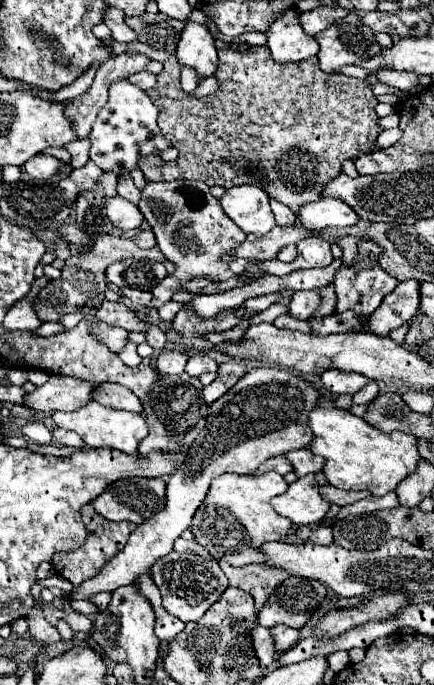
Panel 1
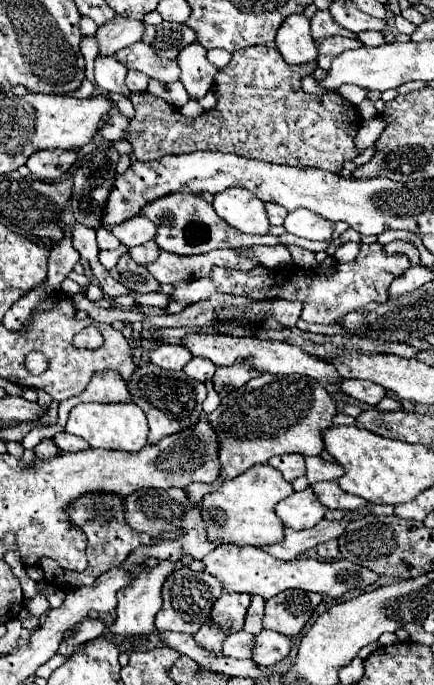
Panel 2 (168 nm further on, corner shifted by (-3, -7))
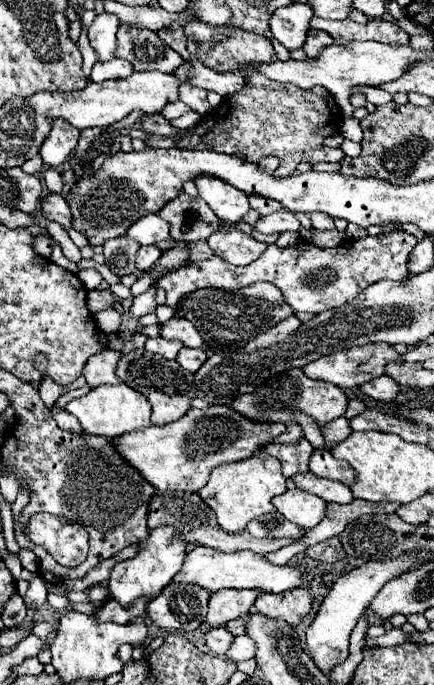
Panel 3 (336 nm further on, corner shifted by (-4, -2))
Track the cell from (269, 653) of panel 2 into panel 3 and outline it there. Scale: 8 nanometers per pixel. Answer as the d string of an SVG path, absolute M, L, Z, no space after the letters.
M237 636L227 652L227 658L233 660L233 662L241 662L241 660L251 660L255 658L255 652L257 652L257 646L253 644L253 638L251 636Z

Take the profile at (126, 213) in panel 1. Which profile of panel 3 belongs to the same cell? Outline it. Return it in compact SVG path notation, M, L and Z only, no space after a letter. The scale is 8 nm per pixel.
M147 214L129 226L125 236L137 240L139 244L159 244L169 238L169 224L157 214Z

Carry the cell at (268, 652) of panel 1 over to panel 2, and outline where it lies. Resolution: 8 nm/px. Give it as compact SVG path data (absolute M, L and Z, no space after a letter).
M238 631L238 633L228 635L224 639L224 643L222 643L222 653L226 657L250 659L250 653L252 653L252 635L248 635L244 631Z

